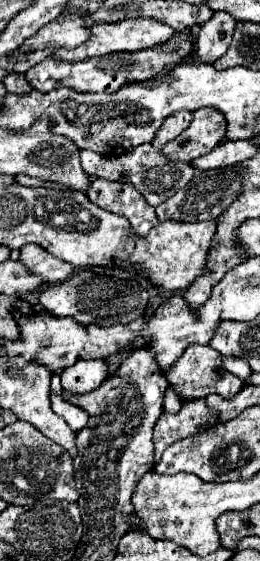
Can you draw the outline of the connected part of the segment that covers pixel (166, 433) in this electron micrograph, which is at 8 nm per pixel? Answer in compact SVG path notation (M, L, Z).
M191 400L183 404L179 414L163 412L155 424L155 462L161 460L163 450L173 442L193 436L213 424L217 424L217 416L207 408L205 400Z

